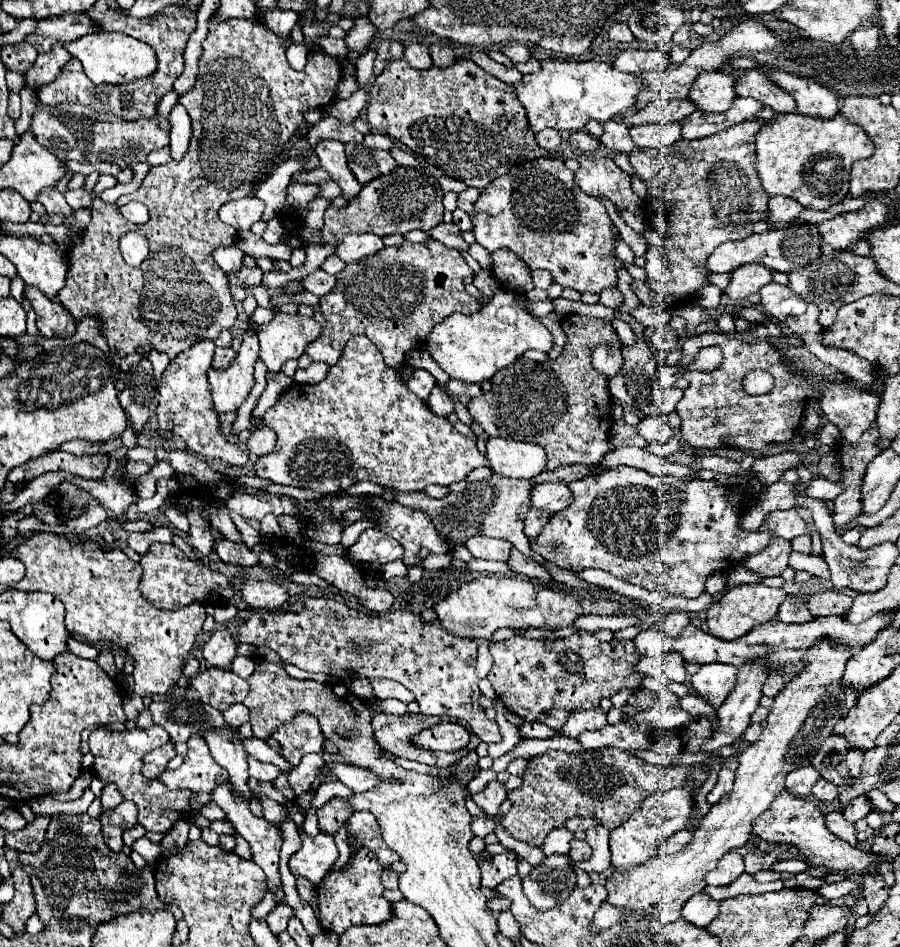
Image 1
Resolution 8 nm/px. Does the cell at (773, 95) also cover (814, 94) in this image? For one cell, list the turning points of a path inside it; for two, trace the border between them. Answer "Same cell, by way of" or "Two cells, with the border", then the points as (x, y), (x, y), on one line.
Two cells, with the border (765, 71), (766, 77), (769, 77), (772, 83), (781, 87), (794, 98), (798, 112)

